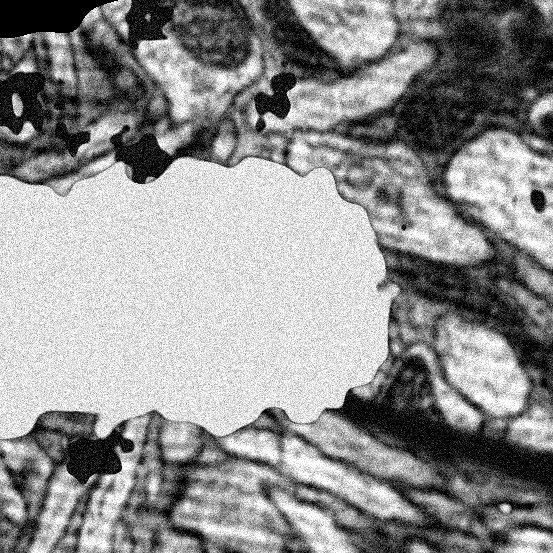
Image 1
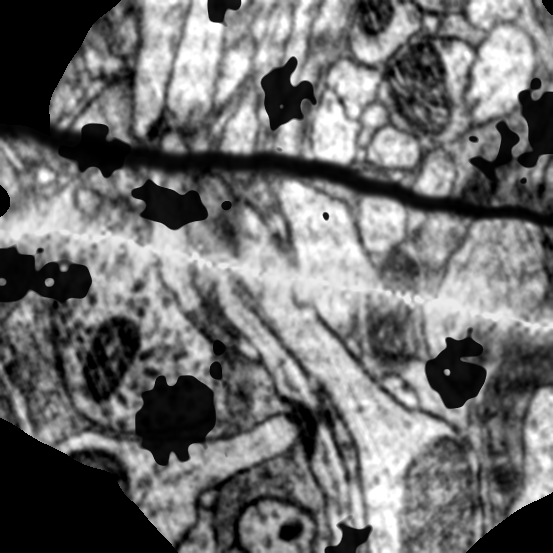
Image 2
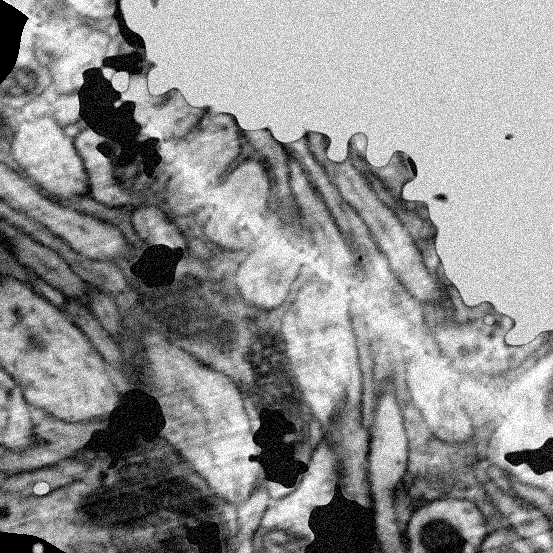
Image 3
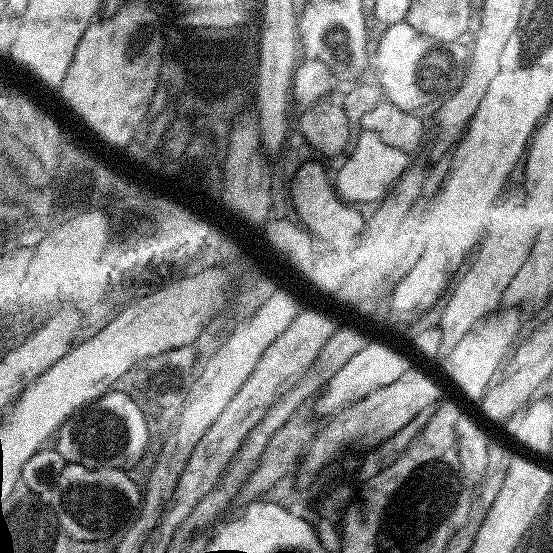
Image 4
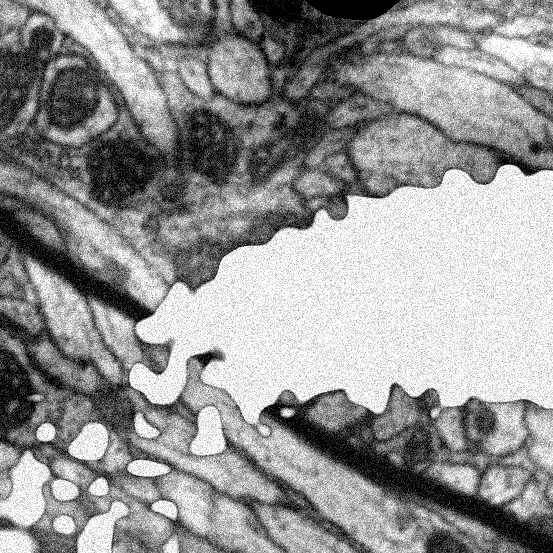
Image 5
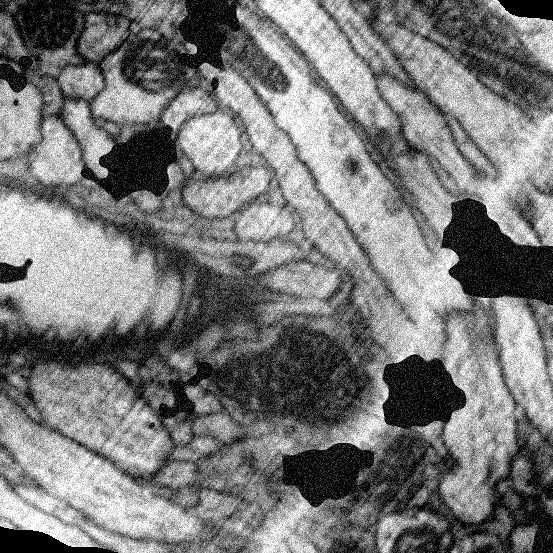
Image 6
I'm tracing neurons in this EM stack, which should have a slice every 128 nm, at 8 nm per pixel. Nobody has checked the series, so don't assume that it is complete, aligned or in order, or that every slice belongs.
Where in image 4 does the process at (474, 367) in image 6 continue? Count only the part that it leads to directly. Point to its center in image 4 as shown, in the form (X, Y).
(385, 360)

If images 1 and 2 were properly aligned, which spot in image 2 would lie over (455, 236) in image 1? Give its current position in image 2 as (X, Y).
(528, 201)

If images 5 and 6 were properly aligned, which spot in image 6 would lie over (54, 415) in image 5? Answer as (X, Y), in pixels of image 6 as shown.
(545, 211)

